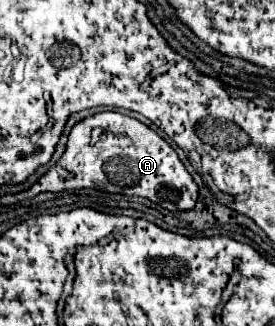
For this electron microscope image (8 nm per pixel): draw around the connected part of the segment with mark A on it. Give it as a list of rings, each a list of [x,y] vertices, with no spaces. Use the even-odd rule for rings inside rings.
[[[105,111],[77,123],[69,133],[65,155],[55,167],[39,179],[29,191],[33,197],[43,191],[75,191],[75,189],[105,189],[109,193],[137,195],[153,201],[167,211],[191,211],[199,197],[199,187],[177,157],[175,149],[161,139],[149,125],[135,117]],[[93,127],[103,129],[97,143],[93,143]]]

